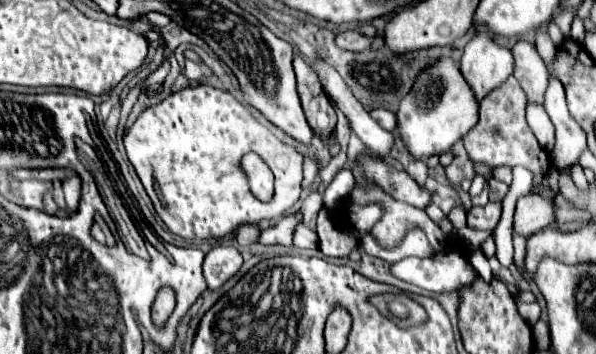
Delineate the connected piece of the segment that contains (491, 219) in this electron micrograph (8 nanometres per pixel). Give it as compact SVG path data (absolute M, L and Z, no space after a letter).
M488 203L484 207L472 207L468 211L468 227L472 229L496 229L502 215L502 203Z

